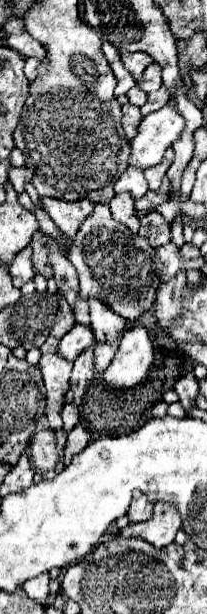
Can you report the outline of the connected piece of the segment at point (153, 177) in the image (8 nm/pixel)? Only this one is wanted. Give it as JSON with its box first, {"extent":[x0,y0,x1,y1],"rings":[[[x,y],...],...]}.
{"extent":[145,149,175,191],"rings":[[[167,149],[167,151],[165,151],[165,157],[163,157],[163,161],[161,161],[159,165],[155,165],[155,167],[151,167],[151,169],[145,169],[145,179],[147,179],[151,191],[157,191],[157,189],[161,187],[161,179],[165,177],[169,165],[173,163],[173,157],[175,157],[175,155],[173,155],[173,149]]]}

